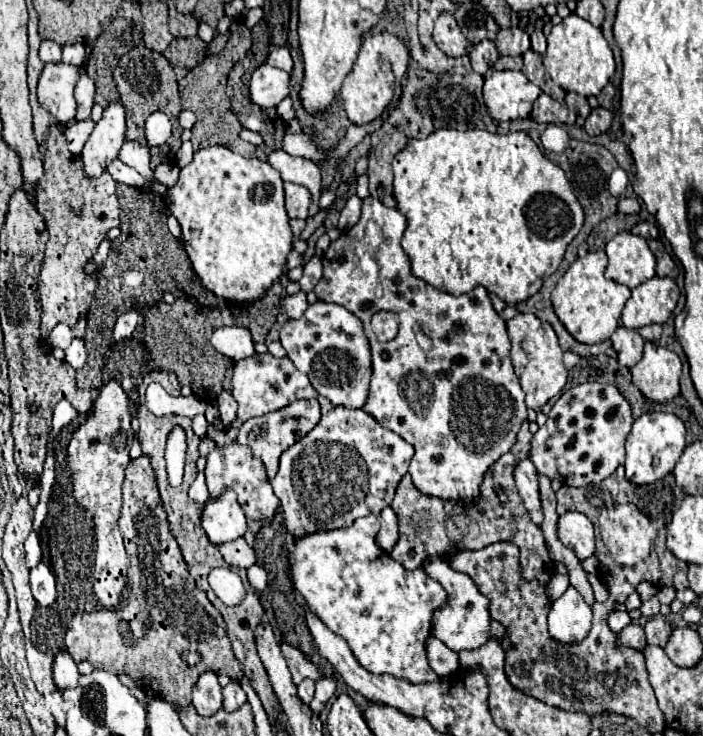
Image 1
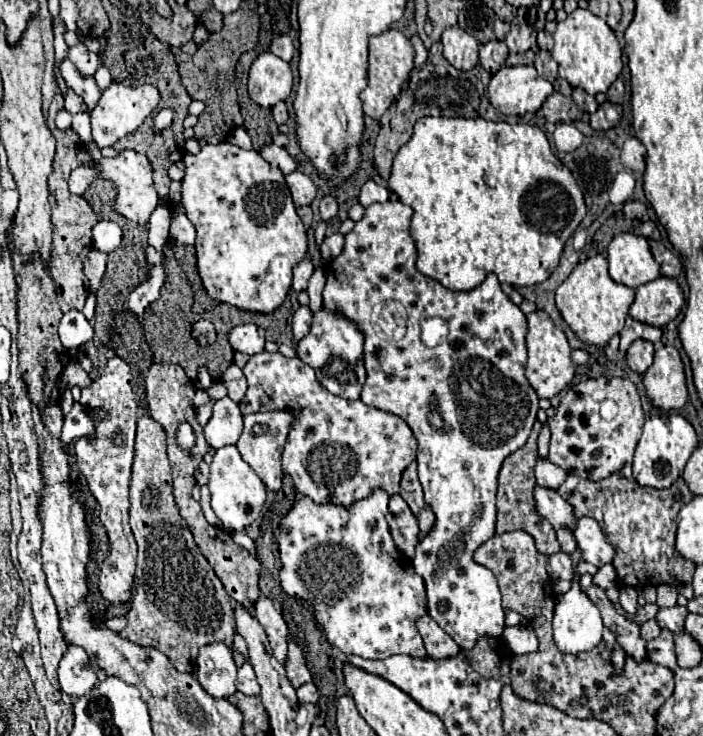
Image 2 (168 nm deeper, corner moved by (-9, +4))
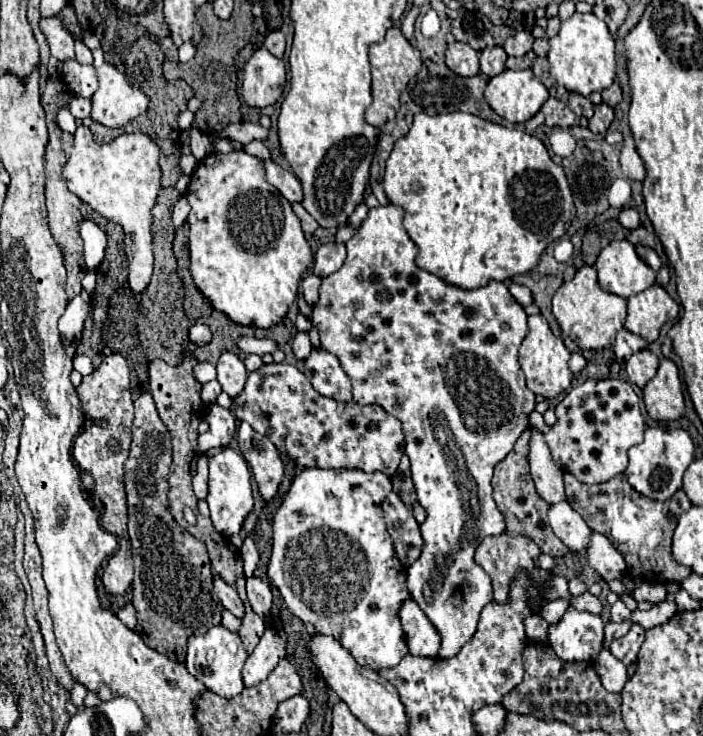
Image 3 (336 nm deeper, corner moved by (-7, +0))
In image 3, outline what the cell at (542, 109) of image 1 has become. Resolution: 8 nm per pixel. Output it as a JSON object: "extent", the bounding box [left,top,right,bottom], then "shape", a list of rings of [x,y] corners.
{"extent":[541,97,579,129],"shape":[[[549,97],[543,107],[541,107],[541,113],[545,115],[545,125],[547,127],[561,127],[561,129],[569,129],[573,125],[579,123],[579,117],[575,113],[571,113],[567,109],[565,103],[561,103],[559,99],[555,97]]]}

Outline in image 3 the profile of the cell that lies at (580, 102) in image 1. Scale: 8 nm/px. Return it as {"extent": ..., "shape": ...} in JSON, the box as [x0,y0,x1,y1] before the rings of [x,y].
{"extent":[567,92,593,119],"shape":[[[571,92],[567,105],[569,105],[571,111],[573,111],[575,115],[579,115],[579,117],[586,117],[587,119],[593,117],[593,103],[591,103],[587,97],[579,95],[579,93]]]}

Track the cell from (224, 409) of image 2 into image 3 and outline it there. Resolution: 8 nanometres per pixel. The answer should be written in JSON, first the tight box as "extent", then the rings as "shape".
{"extent":[197,403,235,453],"shape":[[[213,403],[209,407],[209,413],[207,413],[205,419],[209,423],[209,431],[199,435],[199,439],[197,439],[199,451],[205,453],[205,451],[209,451],[213,447],[229,445],[229,441],[233,437],[233,431],[235,431],[235,419],[233,419],[231,411],[219,407],[217,403]]]}

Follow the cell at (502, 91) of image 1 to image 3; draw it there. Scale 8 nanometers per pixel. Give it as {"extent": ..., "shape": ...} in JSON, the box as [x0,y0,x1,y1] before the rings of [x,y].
{"extent":[485,69,549,123],"shape":[[[505,69],[489,79],[485,89],[485,101],[509,123],[525,123],[531,119],[547,101],[547,97],[549,93],[545,85],[533,75],[531,69]]]}

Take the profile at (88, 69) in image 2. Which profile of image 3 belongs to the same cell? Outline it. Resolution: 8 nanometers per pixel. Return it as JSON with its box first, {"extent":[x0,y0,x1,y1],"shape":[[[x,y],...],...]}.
{"extent":[39,15,75,61],"shape":[[[57,15],[53,17],[41,17],[39,19],[39,27],[51,47],[51,55],[59,61],[67,61],[67,59],[75,59],[75,51],[73,51],[73,37],[69,35],[69,31],[63,27],[61,19]]]}

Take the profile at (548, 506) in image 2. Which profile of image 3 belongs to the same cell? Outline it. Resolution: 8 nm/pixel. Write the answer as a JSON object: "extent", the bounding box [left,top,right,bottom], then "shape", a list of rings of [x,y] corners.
{"extent":[549,501,593,553],"shape":[[[567,501],[551,505],[549,523],[551,523],[555,535],[563,541],[563,545],[569,551],[577,553],[577,551],[583,551],[589,547],[589,537],[593,531],[587,527],[583,517]]]}

